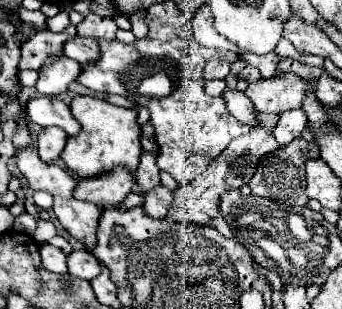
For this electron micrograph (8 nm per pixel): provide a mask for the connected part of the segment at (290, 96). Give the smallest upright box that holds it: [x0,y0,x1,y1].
[245,73,309,114]

